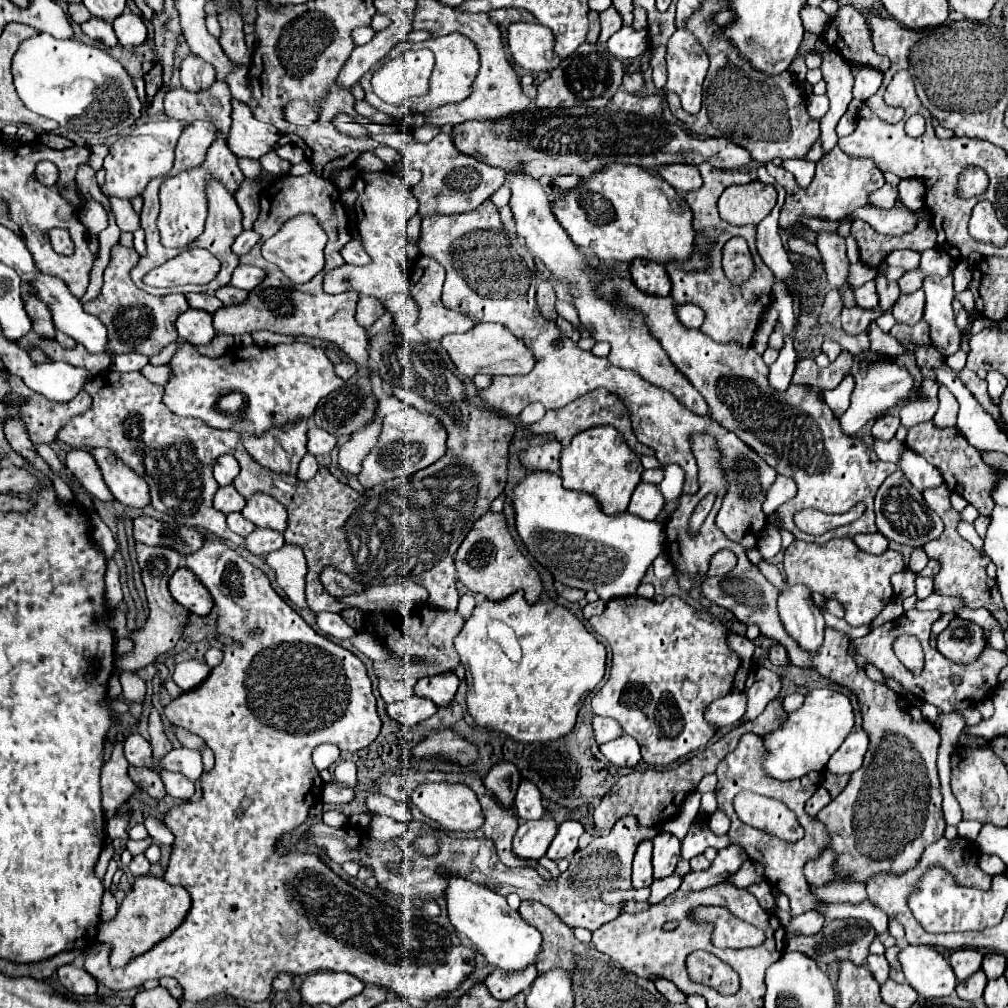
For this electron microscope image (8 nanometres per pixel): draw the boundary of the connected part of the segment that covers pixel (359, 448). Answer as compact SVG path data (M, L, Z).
M380 406L375 415L373 421L366 425L363 431L354 433L353 439L339 447L338 463L343 472L358 475L362 461L376 445L383 421Z

